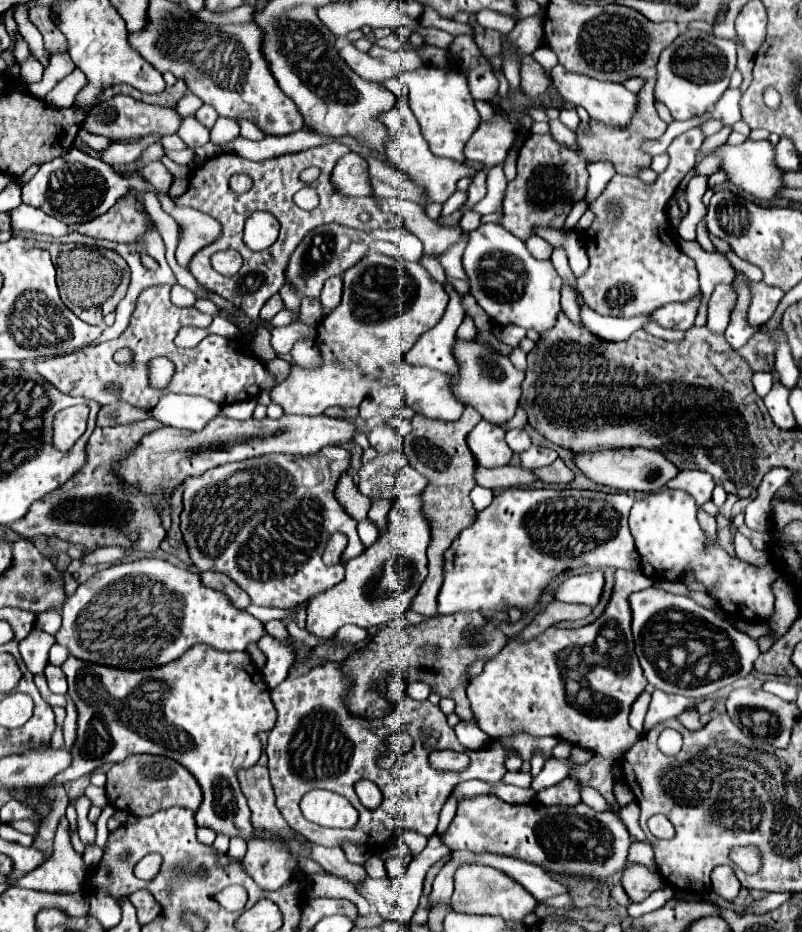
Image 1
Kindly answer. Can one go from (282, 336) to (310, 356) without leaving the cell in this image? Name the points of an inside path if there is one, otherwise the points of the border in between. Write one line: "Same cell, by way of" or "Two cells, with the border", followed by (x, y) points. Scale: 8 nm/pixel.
Two cells, with the border (290, 353), (291, 349), (293, 349), (293, 347), (295, 346), (295, 343), (298, 343), (300, 340), (315, 340)

